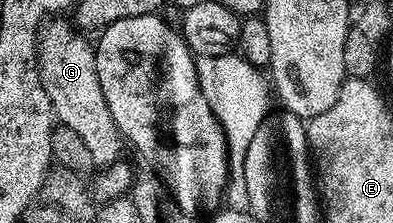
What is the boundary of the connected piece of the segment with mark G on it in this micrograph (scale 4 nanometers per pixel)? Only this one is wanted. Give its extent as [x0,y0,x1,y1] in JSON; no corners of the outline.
[38,19,124,167]

